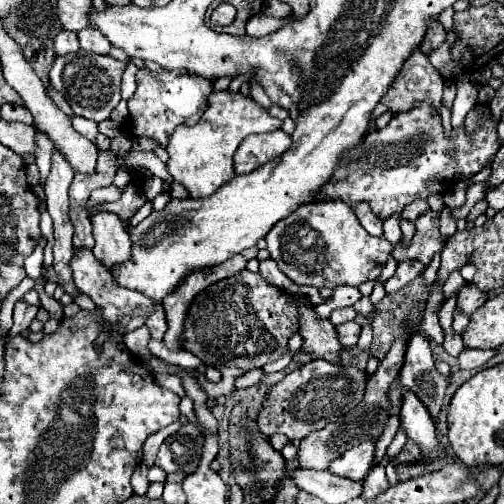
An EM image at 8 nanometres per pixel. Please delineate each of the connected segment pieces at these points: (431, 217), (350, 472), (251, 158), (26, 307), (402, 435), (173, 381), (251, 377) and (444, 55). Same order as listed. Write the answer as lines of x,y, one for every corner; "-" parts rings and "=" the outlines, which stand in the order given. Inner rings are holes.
428,210
426,214
422,214
416,220
416,236
414,236
412,244
408,248
398,244
394,250
394,258
398,262
402,262
406,258
414,258
428,266
432,256
436,252
440,252
440,248
442,248
442,240
440,240
442,236
438,232
438,226
440,226
440,212
=
374,440
362,442
352,450
348,450
344,456
340,456
338,460
330,462
330,472
350,480
362,480
368,476
370,468
376,466
374,456
376,456
376,442
=
274,130
268,134
252,134
240,144
234,154
234,172
248,174
262,164
282,156
290,148
290,144
290,136
282,130
=
18,300
18,304
14,306
14,326
10,328
10,336
22,334
30,326
30,322
36,318
36,312
38,312
38,306
=
400,426
399,431
396,433
395,438
393,439
392,443
386,450
386,458
382,459
380,465
386,467
390,461
401,452
404,444
406,443
406,433
404,432
403,428
-
395,453
395,454
394,454
=
163,372
160,375
157,383
160,386
174,392
175,394
180,396
180,398
182,398
186,395
182,382
181,382
181,379
176,375
172,375
172,374
168,374
167,372
=
250,370
250,372
246,372
246,374
240,376
236,382
234,382
234,388
236,390
240,390
240,388
248,388
248,386
252,386
252,384
256,384
260,378
262,378
262,370
=
446,42
446,44
438,46
438,48
434,48
434,52
430,52
428,58
430,58
430,62
432,62
434,68
442,68
442,66
446,66
446,64
450,62
450,44

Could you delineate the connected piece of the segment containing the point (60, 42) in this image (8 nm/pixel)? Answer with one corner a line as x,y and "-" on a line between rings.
62,30
62,32
54,38
54,50
56,50
56,56
64,56
64,54
70,54
70,52
76,52
78,48
80,48
80,44
78,44
76,32

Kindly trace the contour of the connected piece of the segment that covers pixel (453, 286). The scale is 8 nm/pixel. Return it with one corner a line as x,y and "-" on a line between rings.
452,272
452,274
448,276
446,284
444,284
444,296
448,298
448,296
454,294
456,290
460,290
464,284
466,284
466,282
464,282
464,278
460,278
460,272

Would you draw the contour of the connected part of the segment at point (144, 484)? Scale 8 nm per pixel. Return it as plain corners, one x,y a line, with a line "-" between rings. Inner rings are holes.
140,464
140,466
136,468
136,472
134,472
134,476
132,476
134,494
140,494
140,496
146,494
146,490
148,490
148,486
150,486
150,482
148,482
148,478
146,478
146,472
148,472
148,468
146,468
144,464

